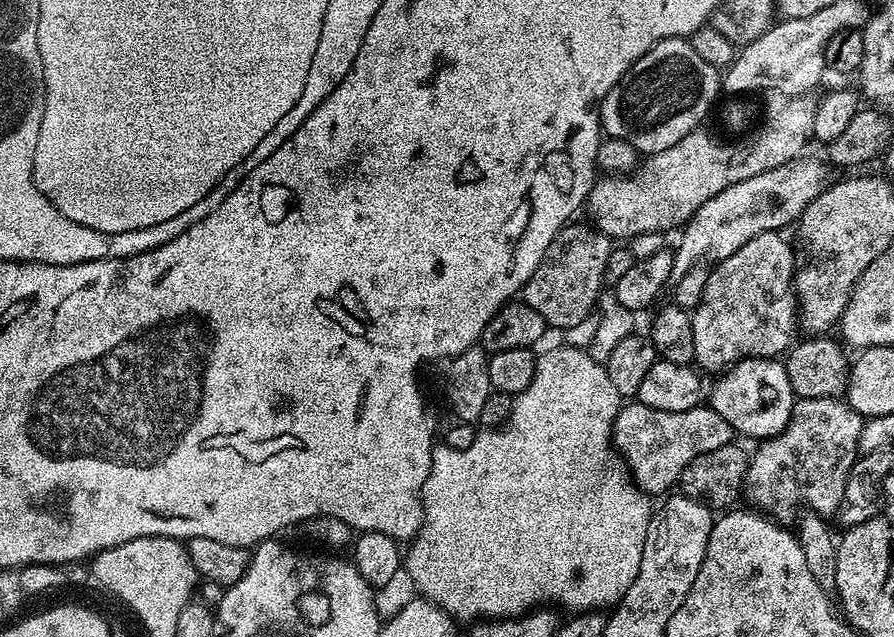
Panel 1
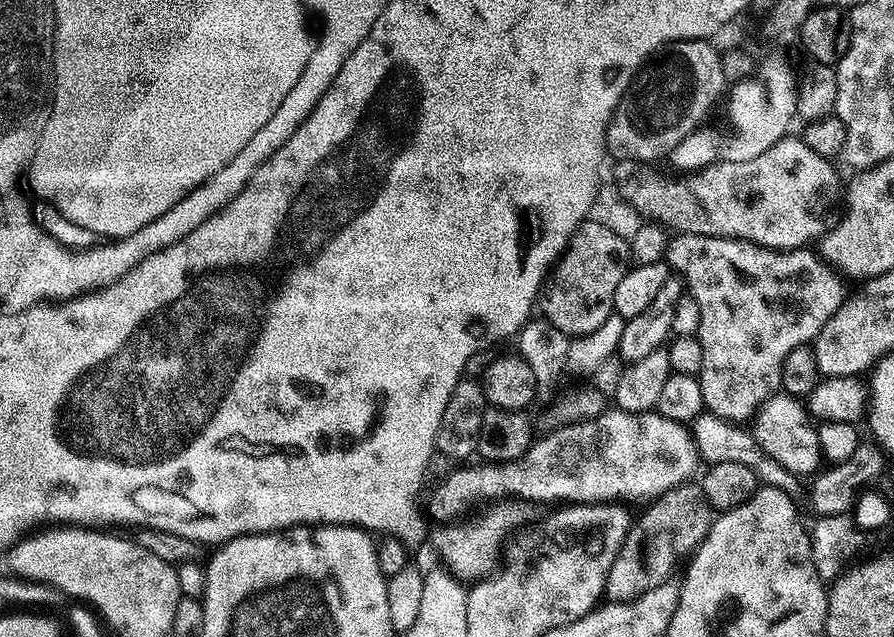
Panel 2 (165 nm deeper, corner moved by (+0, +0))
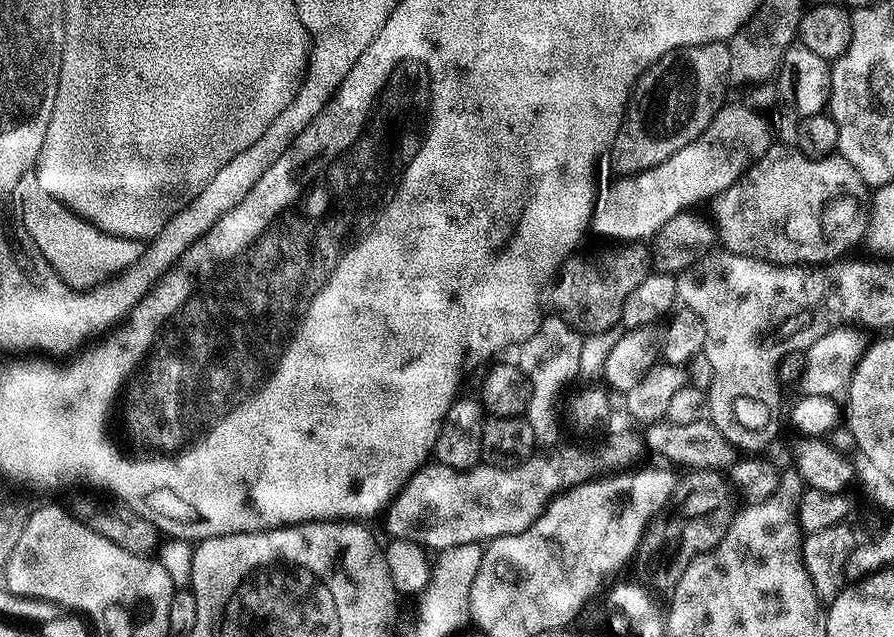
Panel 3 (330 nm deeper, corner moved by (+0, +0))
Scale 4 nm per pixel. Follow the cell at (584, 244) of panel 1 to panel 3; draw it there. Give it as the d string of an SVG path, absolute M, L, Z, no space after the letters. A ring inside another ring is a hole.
M643 243L617 248L620 249L613 256L606 257L601 264L591 264L581 254L569 256L558 273L558 279L551 285L555 315L584 336L619 325L626 298L630 298L630 294L634 294L634 290L638 290L638 286L642 286L644 279L650 275L650 252Z

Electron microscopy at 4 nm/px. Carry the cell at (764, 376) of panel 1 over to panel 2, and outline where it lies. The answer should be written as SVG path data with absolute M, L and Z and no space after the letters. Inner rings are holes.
M787 394L769 396L757 408L750 431L766 454L770 454L771 458L799 478L811 477L821 467L822 453L817 425L810 419L809 409L797 397Z

